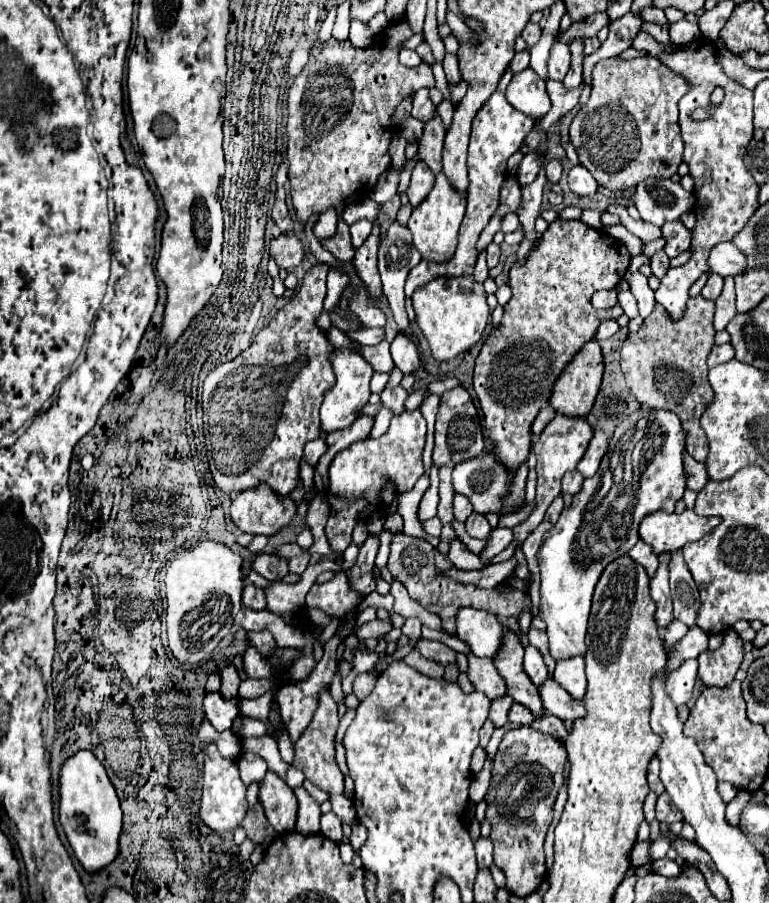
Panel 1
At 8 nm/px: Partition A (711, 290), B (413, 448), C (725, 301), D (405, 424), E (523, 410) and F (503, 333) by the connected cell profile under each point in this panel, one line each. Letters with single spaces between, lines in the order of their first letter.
A
B D
C
E F

